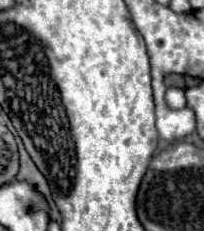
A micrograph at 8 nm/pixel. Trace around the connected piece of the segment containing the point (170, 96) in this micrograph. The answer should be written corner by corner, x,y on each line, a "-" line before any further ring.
167,88
165,100
167,100
167,106
169,108
185,108
187,106
185,92
181,88

